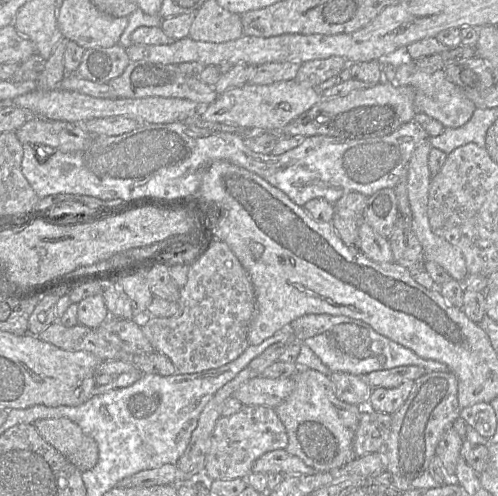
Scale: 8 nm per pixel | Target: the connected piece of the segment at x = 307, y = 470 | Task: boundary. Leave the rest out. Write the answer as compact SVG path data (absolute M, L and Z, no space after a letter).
M284 449L263 454L253 463L252 472L282 473L284 475L296 473L315 475L318 473L317 470L306 465L302 459L289 454Z

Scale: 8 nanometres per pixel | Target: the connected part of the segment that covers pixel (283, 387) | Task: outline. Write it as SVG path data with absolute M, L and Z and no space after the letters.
M257 376L242 384L232 397L239 400L243 406L275 408L292 393L294 388L294 376L277 379Z

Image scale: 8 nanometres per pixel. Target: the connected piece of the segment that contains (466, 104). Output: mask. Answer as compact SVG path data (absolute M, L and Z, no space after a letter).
M404 59L396 69L394 82L398 85L413 87L416 92L414 99L416 110L439 121L444 128L463 126L476 110L473 101L462 88L447 79L444 70L428 73L421 70L414 61Z

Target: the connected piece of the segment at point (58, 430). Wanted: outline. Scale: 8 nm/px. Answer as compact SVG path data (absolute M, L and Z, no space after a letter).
M69 418L37 420L33 425L42 438L80 472L96 466L99 459L97 443Z

